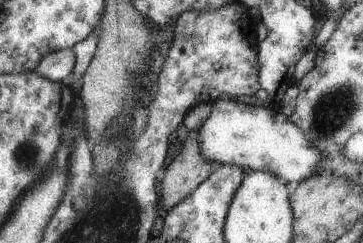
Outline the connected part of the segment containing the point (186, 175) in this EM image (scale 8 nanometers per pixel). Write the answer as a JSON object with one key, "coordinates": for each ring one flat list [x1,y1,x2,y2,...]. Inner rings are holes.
{"coordinates":[[191,131,189,140,183,144,181,154,165,168,159,182,161,212,169,212,177,203,190,195,214,170,213,163,203,158,199,150,197,132]]}

